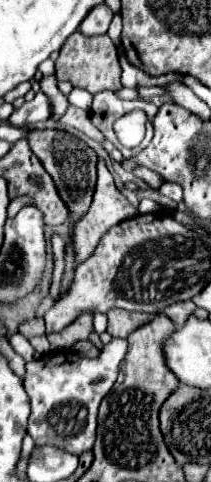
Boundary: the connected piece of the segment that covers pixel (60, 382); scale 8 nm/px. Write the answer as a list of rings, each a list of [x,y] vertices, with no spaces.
[[[113,338],[109,344],[105,344],[101,356],[95,360],[79,360],[79,356],[73,352],[59,352],[27,364],[25,390],[31,400],[29,434],[37,446],[51,444],[77,456],[93,448],[99,404],[113,388],[125,354],[127,340]]]

